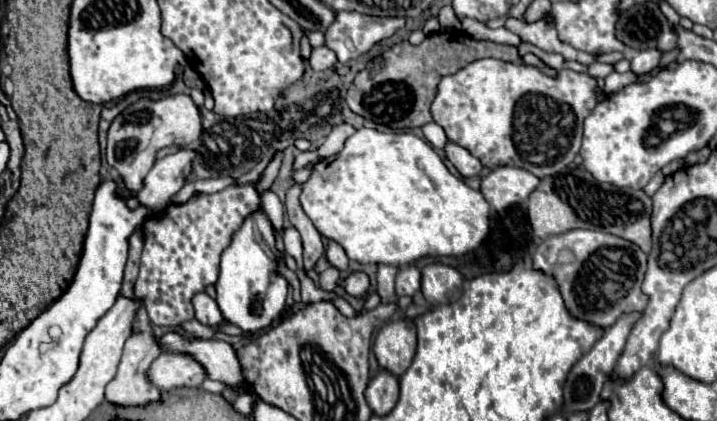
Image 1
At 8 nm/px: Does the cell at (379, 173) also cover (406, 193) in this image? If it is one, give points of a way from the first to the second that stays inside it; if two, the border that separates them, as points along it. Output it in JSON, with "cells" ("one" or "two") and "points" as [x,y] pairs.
{"cells":"one","points":[[393,181]]}

